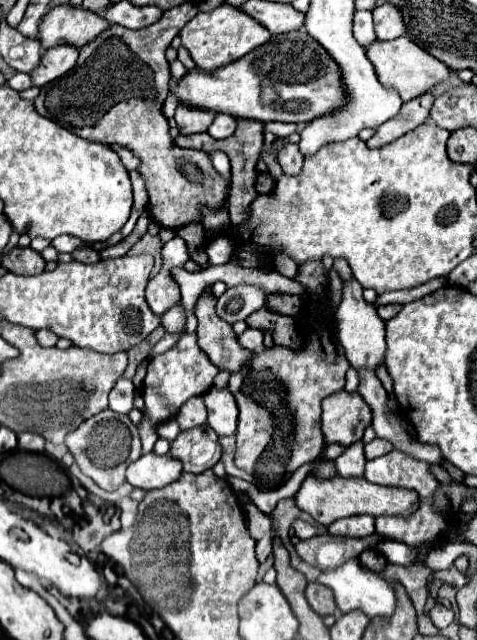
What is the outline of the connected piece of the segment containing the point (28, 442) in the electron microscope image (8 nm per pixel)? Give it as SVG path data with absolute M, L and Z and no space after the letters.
M18 433L18 449L30 451L30 453L42 453L44 437L40 437L36 433Z

